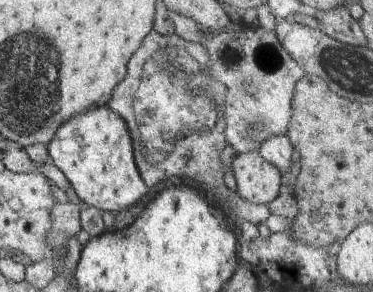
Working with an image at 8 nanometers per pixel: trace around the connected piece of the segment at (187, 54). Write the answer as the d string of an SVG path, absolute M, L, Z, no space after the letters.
M153 31L142 42L140 49L127 63L126 78L116 86L113 96L120 100L120 104L130 104L134 98L134 118L128 118L126 126L132 140L133 156L140 177L151 190L172 176L188 176L196 182L204 182L206 188L214 194L222 194L222 198L232 196L232 192L224 183L225 169L222 164L222 150L228 144L222 124L218 124L222 110L226 109L227 89L219 82L210 78L210 60L206 48L194 42L188 42L178 37L175 33L163 36Z

